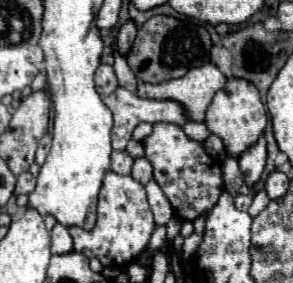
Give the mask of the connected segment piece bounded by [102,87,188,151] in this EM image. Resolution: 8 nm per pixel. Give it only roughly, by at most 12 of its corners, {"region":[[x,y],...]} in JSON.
{"region":[[122,87],[106,95],[112,149],[122,151],[138,123],[186,123],[176,101],[142,99]]}

